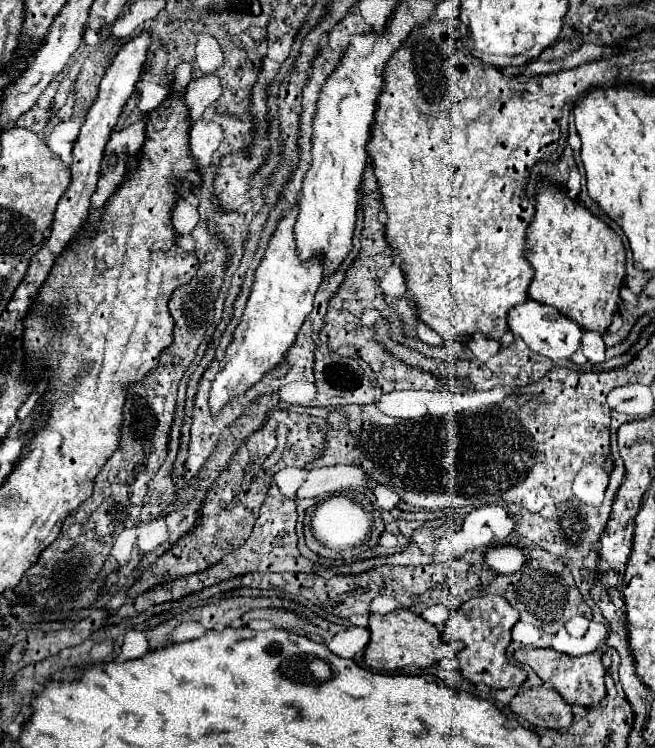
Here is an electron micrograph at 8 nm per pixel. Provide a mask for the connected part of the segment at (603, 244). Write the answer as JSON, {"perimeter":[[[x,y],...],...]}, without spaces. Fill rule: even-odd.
{"perimeter":[[[549,182],[539,184],[535,218],[527,228],[527,262],[535,270],[529,284],[529,298],[557,308],[563,316],[575,320],[583,330],[607,332],[619,308],[619,290],[625,280],[625,248],[621,238],[597,216],[593,216],[579,200],[567,198],[565,190]]]}

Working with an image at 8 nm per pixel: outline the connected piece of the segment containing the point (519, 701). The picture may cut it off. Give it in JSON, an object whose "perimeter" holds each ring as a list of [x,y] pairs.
{"perimeter":[[[545,686],[521,690],[511,698],[509,708],[511,712],[523,716],[533,726],[543,726],[543,728],[565,730],[573,720],[571,706],[557,692]]]}

